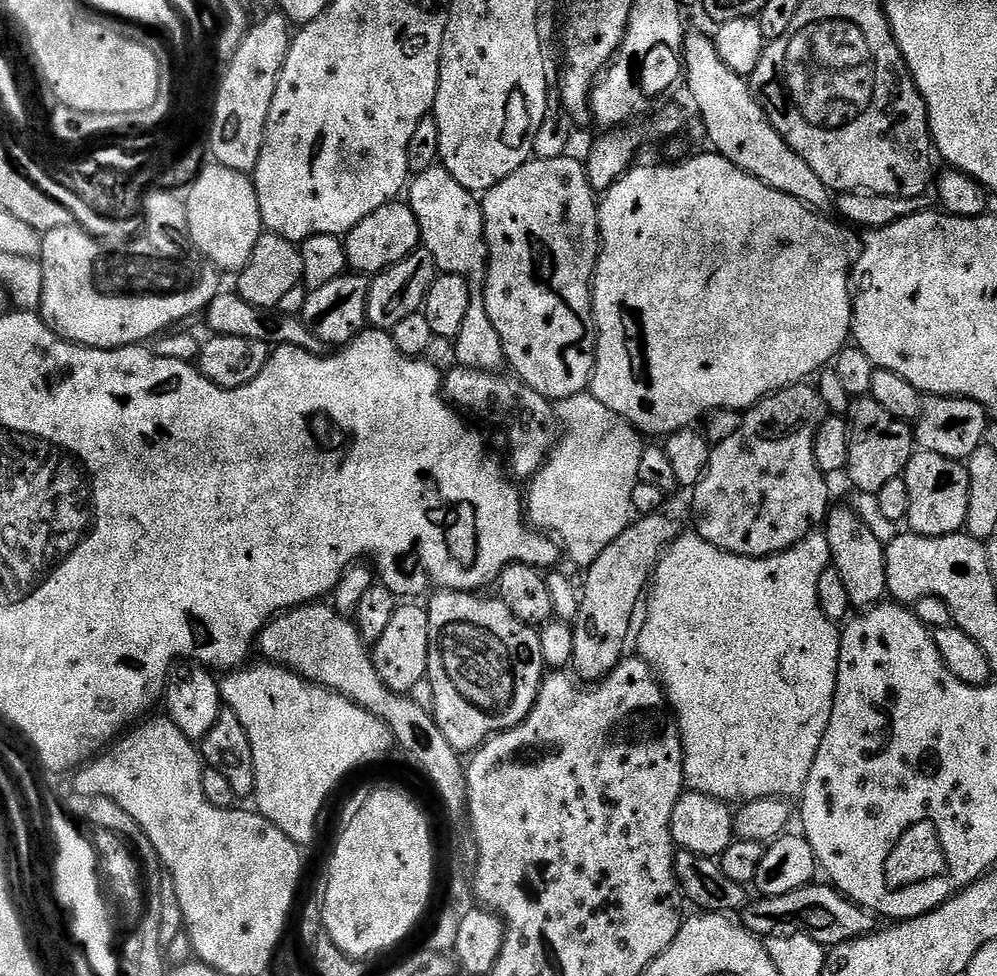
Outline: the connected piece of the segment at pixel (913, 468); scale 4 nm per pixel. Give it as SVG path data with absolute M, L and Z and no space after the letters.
M916 450L904 468L902 479L906 482L906 490L910 490L910 510L906 524L912 527L909 529L915 535L955 536L964 528L970 502L970 478L967 467L961 461Z

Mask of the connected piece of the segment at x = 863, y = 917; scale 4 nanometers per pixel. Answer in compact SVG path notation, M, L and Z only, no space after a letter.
M820 883L805 884L803 888L790 894L756 898L745 904L738 913L741 926L748 931L745 933L756 938L806 934L806 938L814 938L814 942L818 942L826 950L831 950L847 940L856 940L859 936L877 931L878 924L875 924L877 921L873 913L837 892L831 883Z

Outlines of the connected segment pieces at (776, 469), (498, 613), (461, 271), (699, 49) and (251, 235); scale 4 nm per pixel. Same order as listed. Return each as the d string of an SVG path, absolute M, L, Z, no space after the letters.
M801 382L794 384L790 388L784 388L781 392L774 392L770 396L764 397L759 404L753 408L747 409L743 413L738 430L730 434L730 438L719 441L708 453L708 465L704 471L704 476L698 481L696 487L691 489L692 496L692 520L694 531L697 536L701 536L710 546L718 546L723 552L738 554L739 556L777 556L780 552L786 552L788 549L800 544L806 539L813 530L819 529L825 523L826 517L830 511L828 504L828 484L825 473L821 472L814 458L814 437L818 427L818 417L822 412L822 403L817 389L811 383Z
M443 590L437 591L435 595L426 604L430 626L426 677L426 684L432 687L430 711L436 719L438 730L442 730L446 742L454 746L457 754L471 754L491 736L497 736L522 723L536 705L540 685L546 675L542 642L539 631L514 618L514 614L510 614L508 607L499 598L487 600L484 594Z
M442 166L419 173L407 189L406 200L418 218L423 251L429 252L434 258L441 273L460 276L468 283L470 307L466 309L462 330L458 330L454 341L455 363L461 368L500 372L506 364L504 347L498 338L498 330L494 330L494 322L490 322L490 314L486 314L484 297L484 279L488 276L488 244L484 240L484 209L481 201L454 182L454 178Z
M685 35L682 53L682 76L688 80L688 92L700 111L700 120L708 131L708 140L719 155L726 157L734 166L746 174L758 178L766 186L807 204L813 210L824 210L829 207L830 190L806 166L806 162L774 130L766 118L762 106L754 98L749 81L734 74L716 49L715 39L708 36Z
M214 162L201 169L184 201L187 235L192 246L219 271L238 274L249 264L258 238L264 234L253 179L247 173L230 170Z

